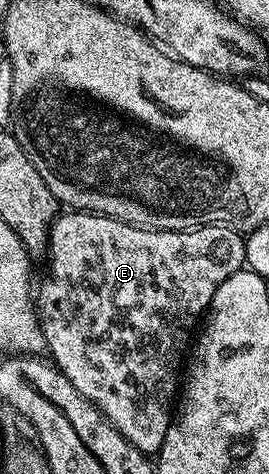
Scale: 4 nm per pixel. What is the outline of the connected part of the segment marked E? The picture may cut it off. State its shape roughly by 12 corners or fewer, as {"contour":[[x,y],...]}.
{"contour":[[63,211],[46,352],[158,454],[185,354],[247,256],[229,225]]}

